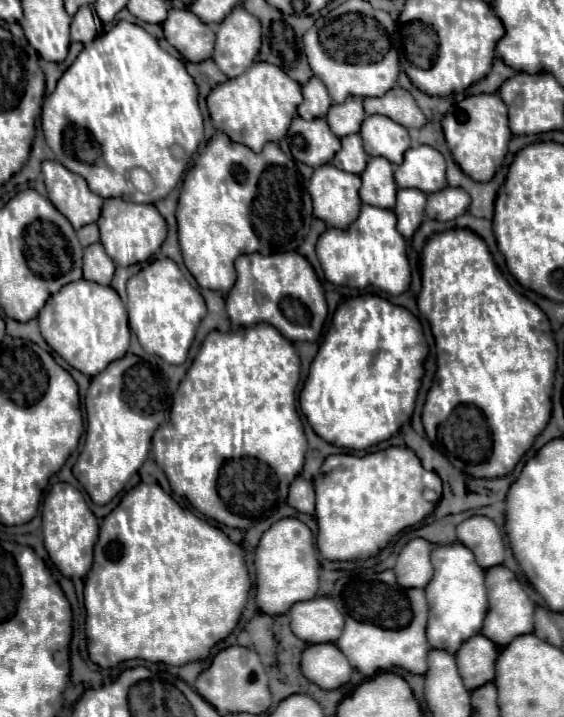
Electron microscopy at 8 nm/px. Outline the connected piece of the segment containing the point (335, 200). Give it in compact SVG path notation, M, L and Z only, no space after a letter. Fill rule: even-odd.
M318 167L308 183L308 193L314 203L314 215L326 223L326 227L346 229L356 221L362 201L358 197L360 177L348 175L338 167Z

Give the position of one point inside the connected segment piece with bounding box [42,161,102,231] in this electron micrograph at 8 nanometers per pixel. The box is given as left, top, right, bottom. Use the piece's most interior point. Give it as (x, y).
(68, 192)

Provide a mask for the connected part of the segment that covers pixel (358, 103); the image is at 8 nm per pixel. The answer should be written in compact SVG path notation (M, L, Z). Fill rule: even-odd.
M348 97L344 103L330 107L326 121L332 127L332 133L336 137L346 137L346 135L360 131L364 117L366 117L366 113L362 109L362 99Z

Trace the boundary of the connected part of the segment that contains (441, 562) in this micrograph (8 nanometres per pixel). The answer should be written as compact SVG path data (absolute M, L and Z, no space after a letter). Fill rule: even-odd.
M462 543L436 547L432 551L432 565L434 565L434 577L424 589L430 605L428 643L432 649L442 649L448 651L450 655L456 655L456 651L464 641L480 633L484 615L488 611L484 569L476 563L472 551L468 551Z

